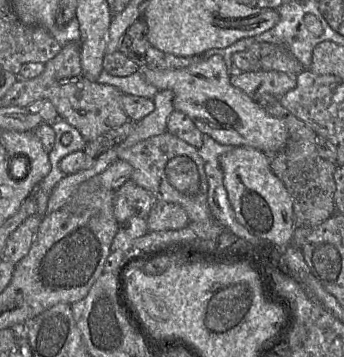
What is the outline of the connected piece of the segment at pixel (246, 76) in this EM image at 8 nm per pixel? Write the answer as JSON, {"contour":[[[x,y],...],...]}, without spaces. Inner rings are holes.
{"contour":[[[280,71],[234,72],[230,83],[257,102],[264,94],[278,98],[297,85],[297,75]]]}

